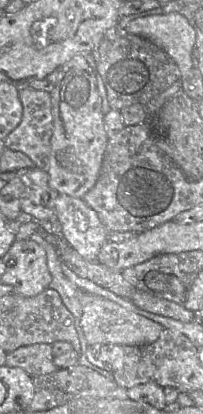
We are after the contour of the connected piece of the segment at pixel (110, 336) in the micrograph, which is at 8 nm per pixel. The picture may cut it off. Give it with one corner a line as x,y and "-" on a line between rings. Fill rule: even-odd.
78,288
78,299
82,306
80,326
88,345
117,344
117,345
149,345
155,342
164,327
153,320
131,312
119,304
104,297
95,296

